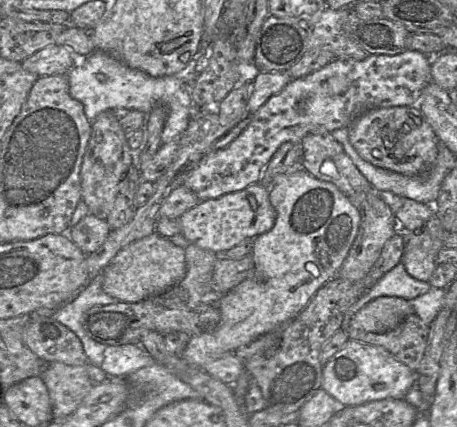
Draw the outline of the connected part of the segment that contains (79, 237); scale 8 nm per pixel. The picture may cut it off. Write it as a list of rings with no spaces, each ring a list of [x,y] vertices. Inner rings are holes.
[[[88,213],[70,229],[70,238],[86,255],[96,252],[111,233],[107,219]]]

